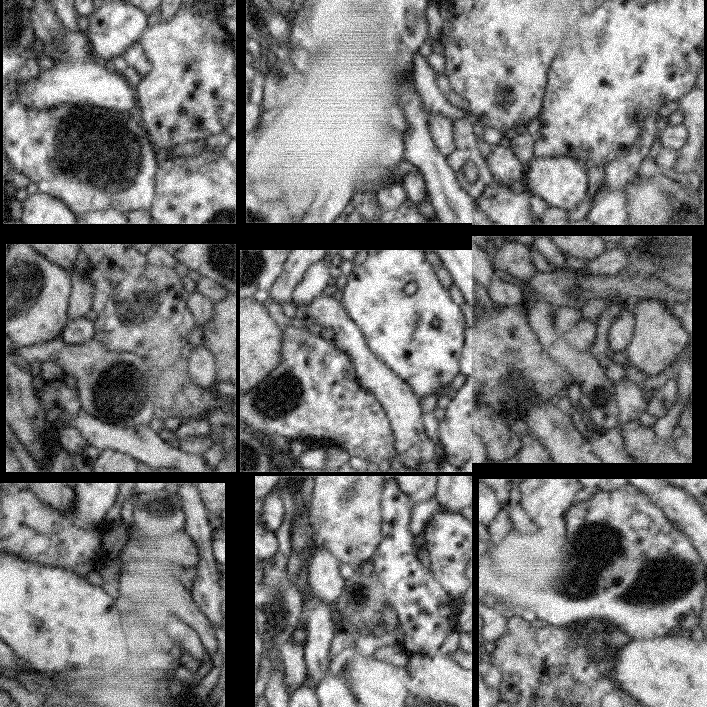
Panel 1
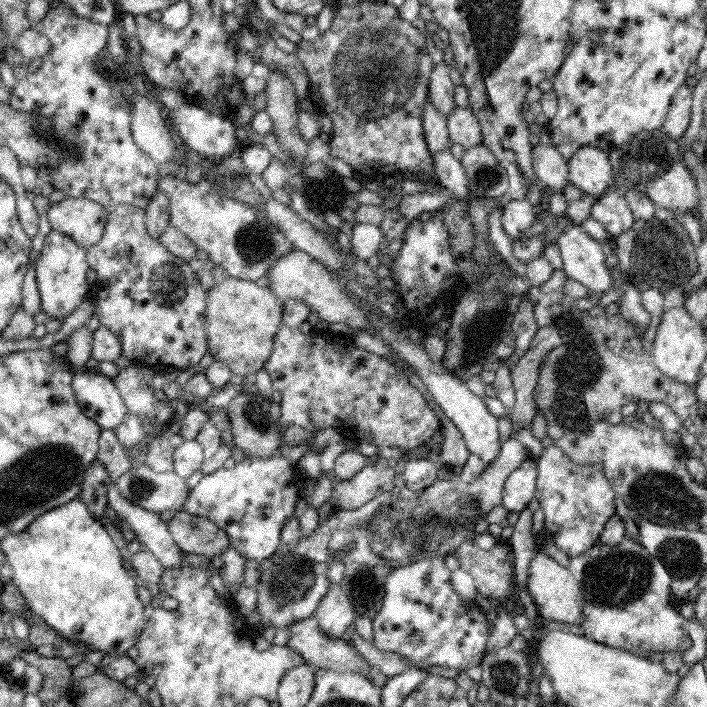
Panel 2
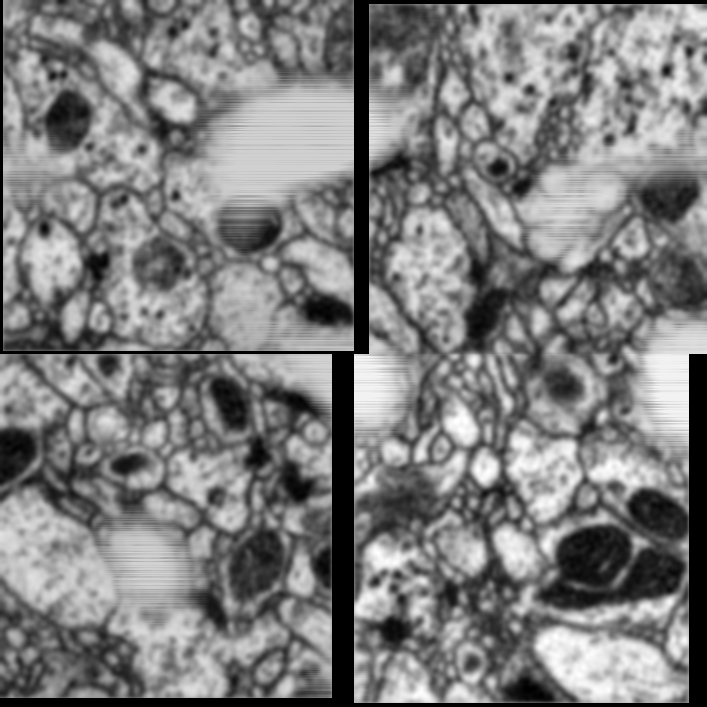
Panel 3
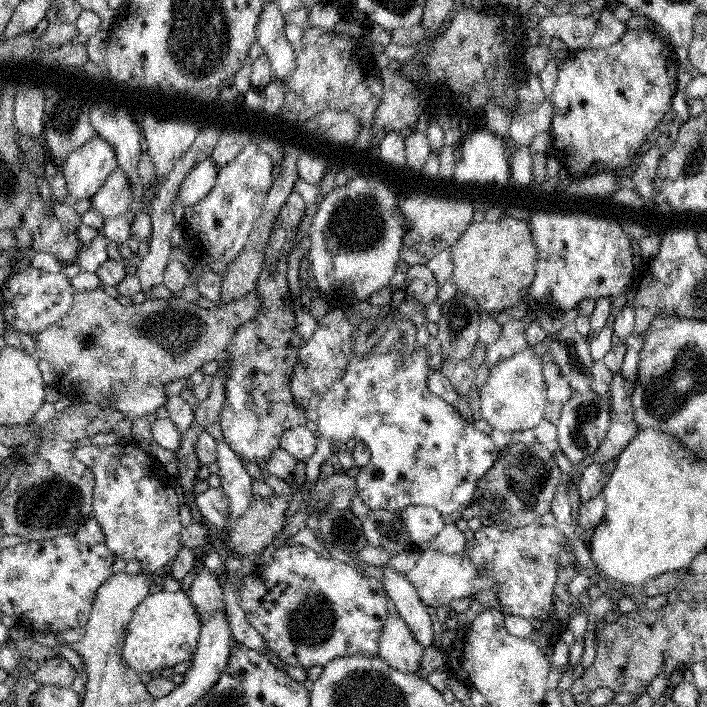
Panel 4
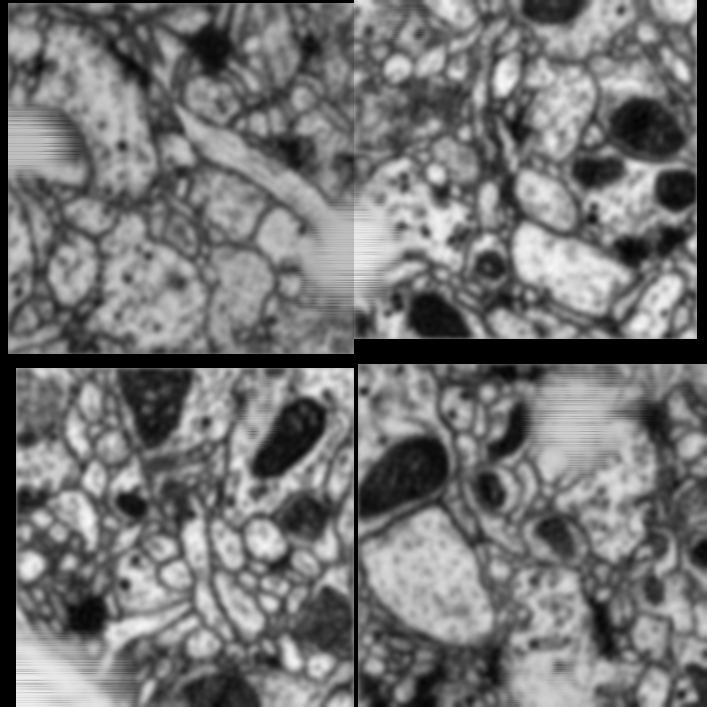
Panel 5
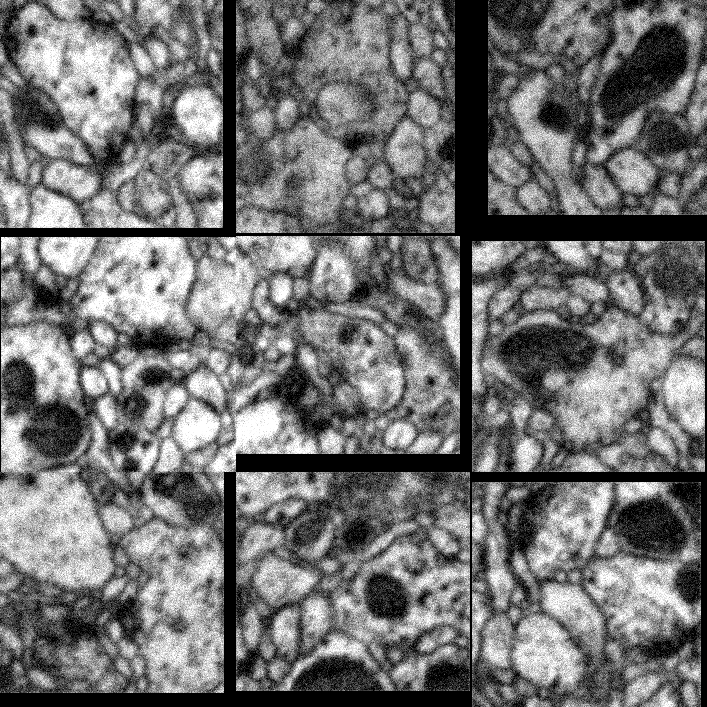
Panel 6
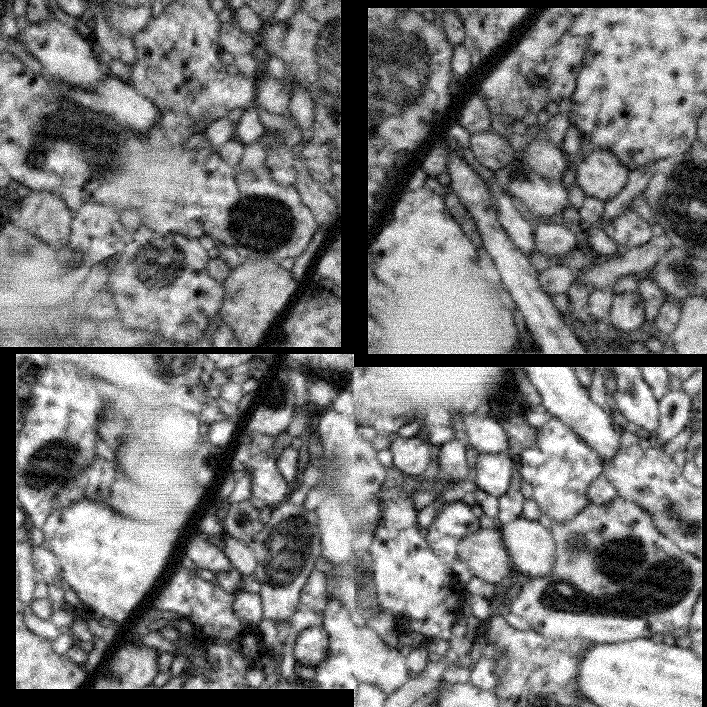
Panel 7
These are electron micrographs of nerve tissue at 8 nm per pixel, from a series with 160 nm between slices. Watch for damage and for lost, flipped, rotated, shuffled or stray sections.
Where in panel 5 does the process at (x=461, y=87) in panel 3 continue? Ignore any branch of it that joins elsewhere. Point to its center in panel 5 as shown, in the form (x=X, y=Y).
(x=91, y=398)

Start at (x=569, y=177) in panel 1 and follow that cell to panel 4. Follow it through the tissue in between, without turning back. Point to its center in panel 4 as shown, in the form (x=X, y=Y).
(x=85, y=173)

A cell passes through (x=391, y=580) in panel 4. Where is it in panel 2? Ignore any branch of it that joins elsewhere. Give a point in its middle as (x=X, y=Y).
(x=297, y=688)

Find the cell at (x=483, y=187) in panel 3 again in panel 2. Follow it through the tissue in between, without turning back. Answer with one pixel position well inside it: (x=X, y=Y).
(x=449, y=173)

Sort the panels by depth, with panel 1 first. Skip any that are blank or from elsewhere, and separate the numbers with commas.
1, 7, 3, 2, 5, 6, 4

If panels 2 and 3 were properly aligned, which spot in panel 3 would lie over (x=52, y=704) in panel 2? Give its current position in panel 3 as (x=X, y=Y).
(x=24, y=676)

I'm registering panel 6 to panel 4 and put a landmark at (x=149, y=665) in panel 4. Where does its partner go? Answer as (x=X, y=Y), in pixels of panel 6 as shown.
(x=551, y=683)

